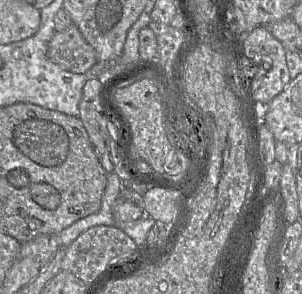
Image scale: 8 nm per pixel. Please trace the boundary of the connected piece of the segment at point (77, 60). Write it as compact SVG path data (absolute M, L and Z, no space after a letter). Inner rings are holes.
M73 23L63 31L54 32L47 46L47 57L75 74L89 73L98 62L96 51Z

